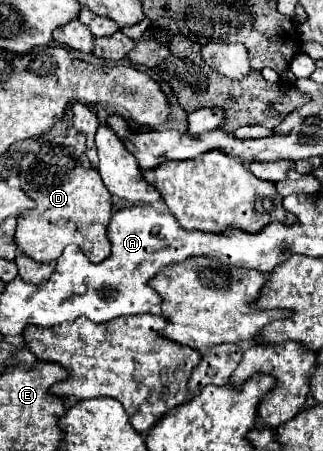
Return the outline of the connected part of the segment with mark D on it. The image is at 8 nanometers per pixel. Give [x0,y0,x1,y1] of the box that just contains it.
[17,154,113,262]

